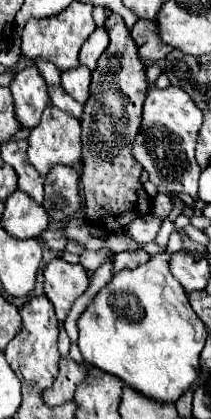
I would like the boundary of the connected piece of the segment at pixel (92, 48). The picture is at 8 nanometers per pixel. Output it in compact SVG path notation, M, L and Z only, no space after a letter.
M97 27L93 31L93 35L85 41L85 45L81 47L81 53L79 53L79 63L89 67L91 71L95 69L97 65L97 59L101 57L101 53L107 49L109 45L109 35L105 31L105 27Z

